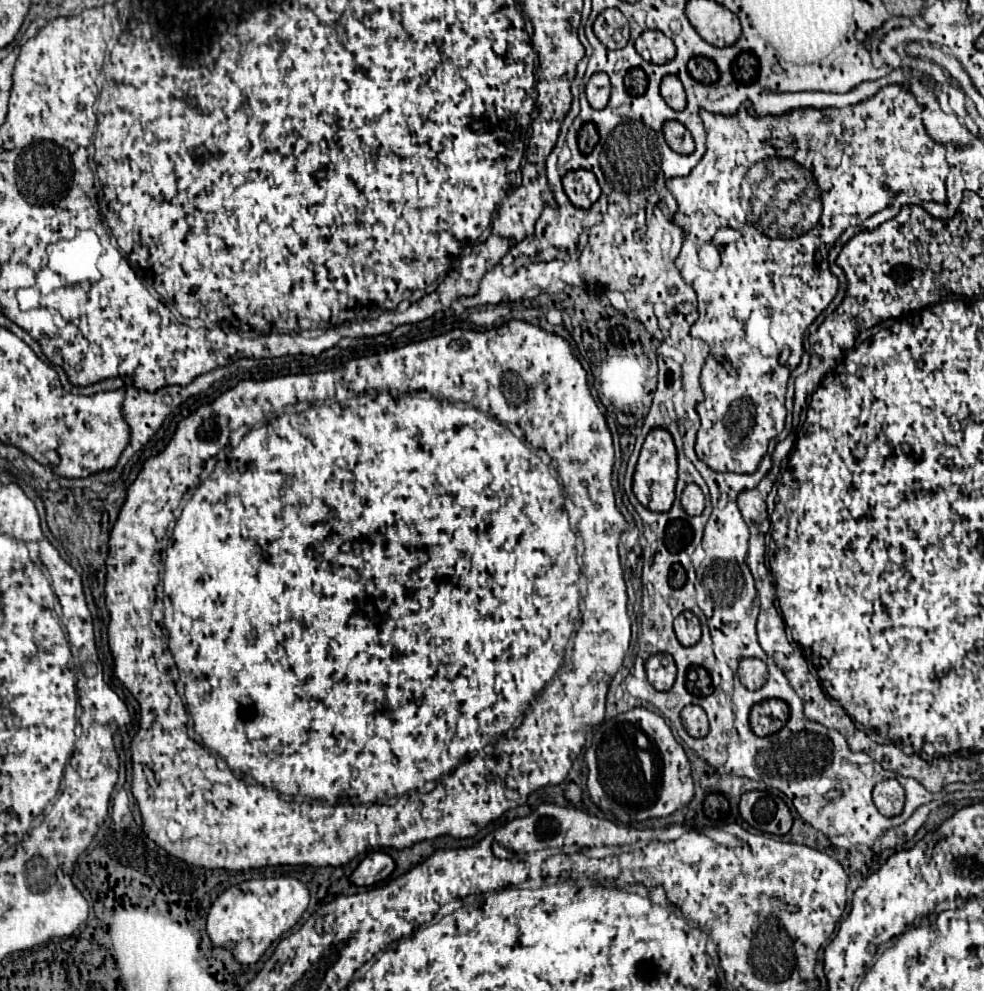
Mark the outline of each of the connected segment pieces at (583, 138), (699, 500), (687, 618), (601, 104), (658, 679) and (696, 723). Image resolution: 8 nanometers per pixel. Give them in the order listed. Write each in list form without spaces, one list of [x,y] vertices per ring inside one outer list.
[[[584,123],[580,129],[580,145],[582,147],[590,147],[598,141],[598,131],[594,123]]]
[[[690,483],[682,493],[682,507],[688,515],[700,515],[704,511],[704,495],[702,489]]]
[[[684,611],[676,617],[674,621],[674,631],[676,631],[676,637],[678,641],[684,645],[684,647],[692,647],[700,641],[700,621],[694,613],[690,611]]]
[[[594,73],[586,85],[588,103],[594,109],[604,109],[610,99],[610,79],[606,73]]]
[[[656,653],[646,661],[648,681],[656,691],[668,691],[676,679],[676,663],[668,653]]]
[[[686,705],[682,709],[682,723],[690,737],[704,737],[708,733],[708,719],[702,707]]]

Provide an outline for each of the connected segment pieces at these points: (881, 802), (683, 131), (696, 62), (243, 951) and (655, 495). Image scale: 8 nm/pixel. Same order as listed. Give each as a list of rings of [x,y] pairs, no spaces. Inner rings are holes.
[[[884,779],[872,791],[874,805],[886,817],[900,815],[904,809],[904,789],[896,779]]]
[[[666,121],[664,137],[666,137],[666,143],[680,155],[690,155],[694,151],[694,139],[680,121]]]
[[[692,57],[688,61],[688,71],[700,83],[714,83],[718,79],[718,67],[708,57]]]
[[[294,877],[252,879],[228,887],[210,907],[206,933],[214,945],[228,949],[238,963],[256,963],[272,941],[290,931],[302,917],[310,901],[306,885]]]
[[[656,427],[646,435],[646,441],[642,445],[638,463],[636,463],[636,473],[634,473],[634,493],[638,501],[648,507],[650,511],[670,511],[672,501],[674,501],[674,487],[678,481],[678,463],[676,463],[676,445],[664,427]]]

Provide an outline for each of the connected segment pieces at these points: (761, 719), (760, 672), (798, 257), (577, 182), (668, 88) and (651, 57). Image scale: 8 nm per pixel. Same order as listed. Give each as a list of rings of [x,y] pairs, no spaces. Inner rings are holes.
[[[766,699],[752,707],[750,727],[758,737],[766,737],[780,731],[786,725],[788,717],[788,705],[782,699]]]
[[[754,657],[742,659],[740,667],[738,667],[738,677],[748,689],[758,689],[766,683],[766,677],[768,677],[766,663],[760,659],[754,659]]]
[[[886,85],[870,99],[848,105],[844,109],[826,107],[826,109],[794,109],[786,115],[764,115],[756,117],[748,113],[750,101],[742,103],[736,115],[718,115],[700,111],[700,117],[706,127],[706,153],[700,163],[690,171],[688,177],[674,177],[670,183],[670,193],[678,201],[678,211],[672,217],[672,223],[686,231],[680,255],[676,257],[676,267],[682,273],[684,281],[692,285],[698,297],[698,319],[690,327],[690,335],[702,339],[710,347],[710,355],[702,367],[700,385],[704,399],[696,405],[696,411],[702,419],[698,431],[696,453],[708,467],[714,471],[736,471],[736,473],[754,473],[766,455],[768,441],[784,429],[786,407],[784,393],[790,371],[798,367],[802,349],[802,337],[808,325],[830,305],[838,291],[838,279],[828,267],[828,253],[838,241],[838,237],[854,225],[862,225],[870,215],[880,209],[886,209],[894,203],[898,193],[916,195],[922,201],[946,203],[946,145],[930,139],[924,123],[924,107],[914,99],[914,95],[902,85]],[[766,157],[788,157],[806,169],[814,171],[822,167],[824,179],[816,181],[820,191],[824,191],[824,211],[820,221],[808,233],[796,239],[778,239],[760,233],[752,223],[746,221],[746,213],[740,207],[740,183],[746,171],[760,159]],[[720,227],[734,227],[742,237],[734,243],[720,245],[722,263],[716,271],[706,271],[700,267],[698,249],[712,241],[712,233]],[[762,349],[778,349],[776,353],[764,355]],[[780,349],[790,349],[790,357],[782,361]]]
[[[588,169],[568,171],[562,177],[562,183],[564,183],[564,191],[566,191],[568,199],[576,207],[588,209],[600,197],[600,185],[596,181],[596,175],[592,171],[588,171]]]
[[[666,75],[662,79],[662,85],[660,85],[660,93],[664,97],[664,101],[676,109],[676,111],[682,111],[686,107],[686,95],[684,95],[684,87],[682,87],[682,81],[676,77],[676,75]]]
[[[644,31],[636,39],[636,51],[652,63],[666,63],[674,57],[676,47],[674,43],[662,35],[662,31]]]

